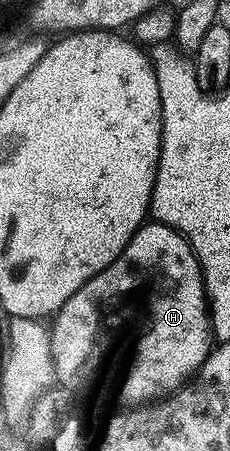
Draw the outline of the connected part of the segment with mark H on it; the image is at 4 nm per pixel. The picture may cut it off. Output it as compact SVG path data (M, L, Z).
M156 220L143 223L134 232L122 254L107 269L100 271L92 279L88 279L88 283L84 283L84 287L80 287L80 291L76 291L76 295L72 295L72 299L68 299L68 303L64 303L64 307L58 309L52 318L49 330L54 376L65 388L75 394L87 393L90 397L103 397L106 401L115 401L118 404L115 406L118 407L137 407L157 401L181 389L197 374L212 348L212 326L206 299L206 284L202 281L202 269L198 266L198 260L192 251L192 247L172 227L162 225Z

